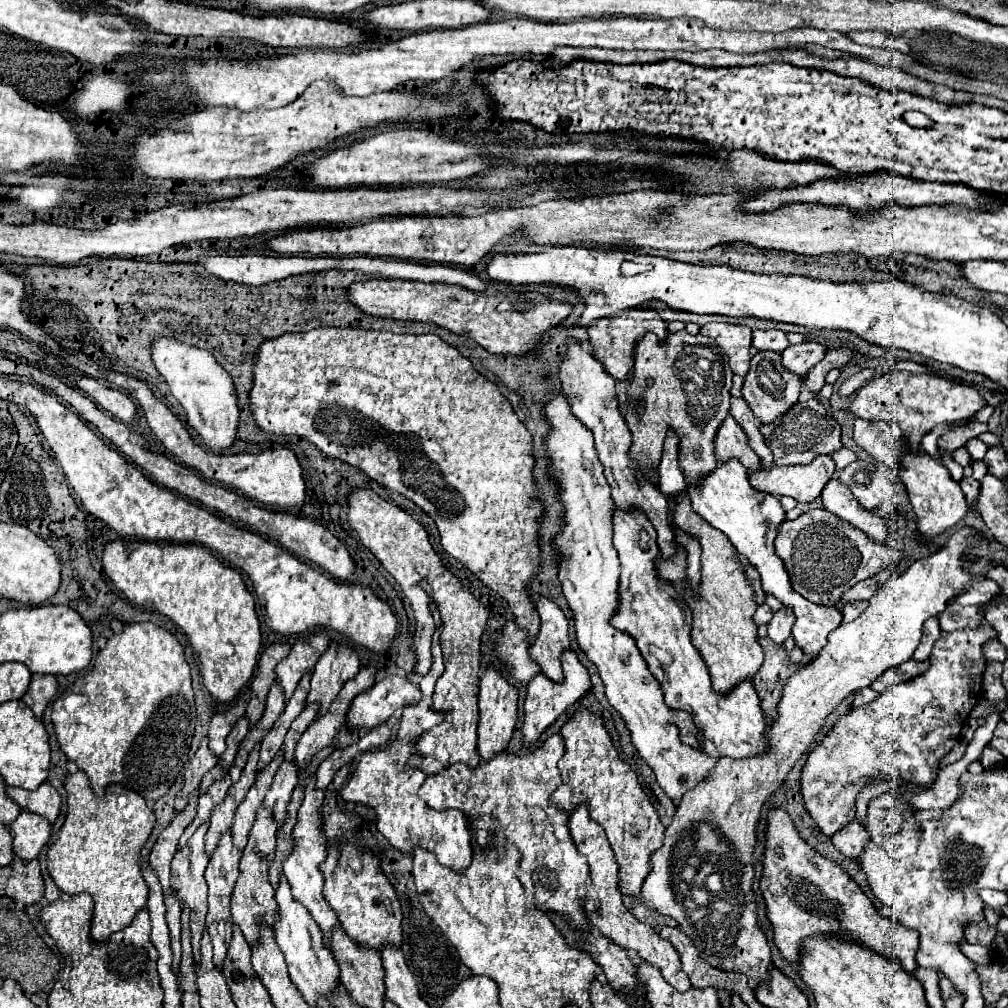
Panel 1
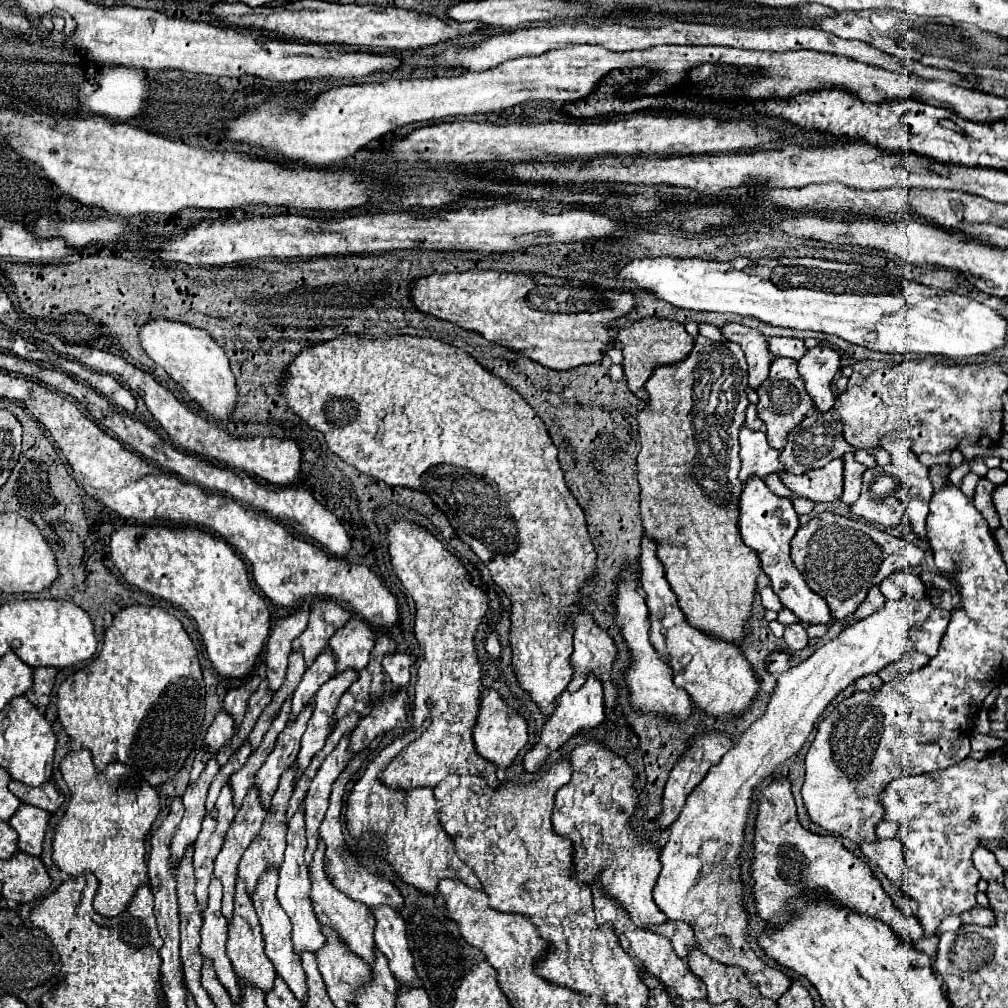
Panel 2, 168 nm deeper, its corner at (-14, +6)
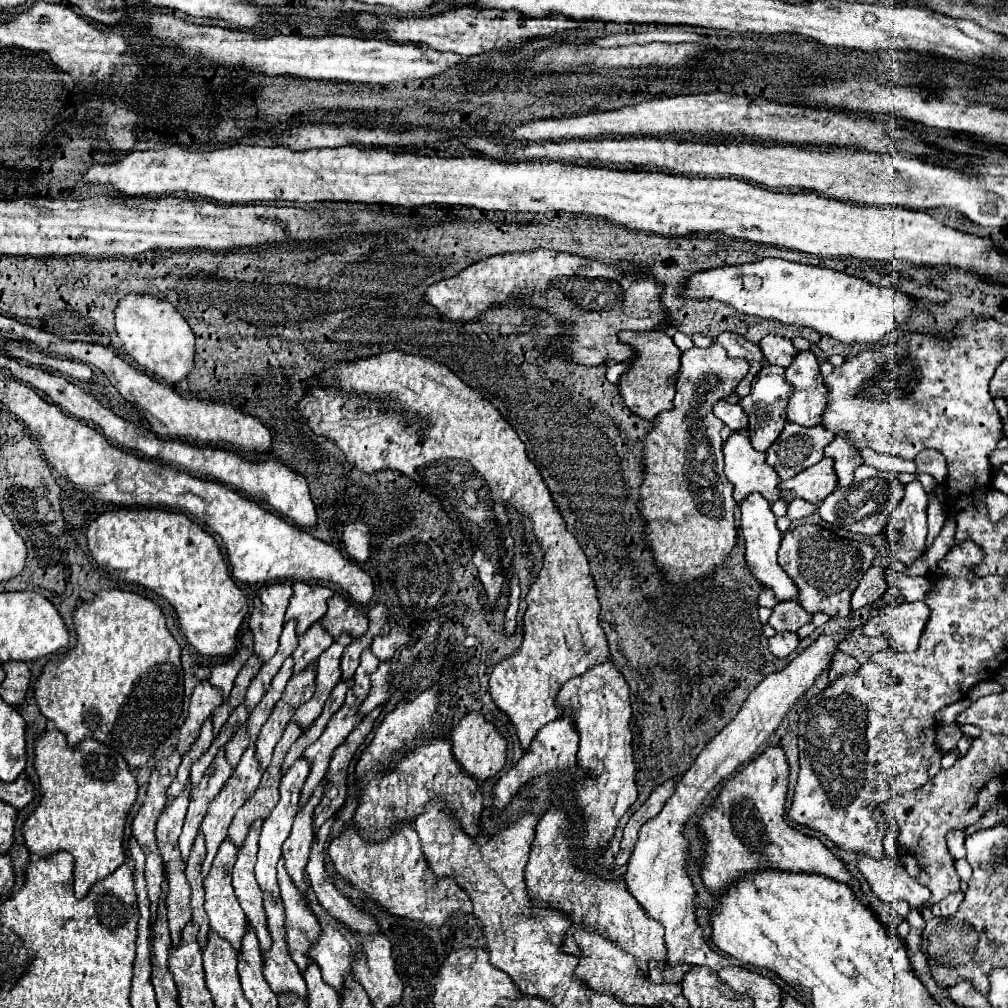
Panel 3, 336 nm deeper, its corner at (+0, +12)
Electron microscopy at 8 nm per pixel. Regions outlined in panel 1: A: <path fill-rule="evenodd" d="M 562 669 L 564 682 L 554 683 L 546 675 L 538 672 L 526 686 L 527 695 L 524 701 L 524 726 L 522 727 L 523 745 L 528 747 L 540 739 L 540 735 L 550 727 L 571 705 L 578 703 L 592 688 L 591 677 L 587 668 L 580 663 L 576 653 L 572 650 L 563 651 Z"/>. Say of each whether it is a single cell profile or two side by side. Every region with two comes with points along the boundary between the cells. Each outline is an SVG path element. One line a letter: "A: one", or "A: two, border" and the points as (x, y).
A: one

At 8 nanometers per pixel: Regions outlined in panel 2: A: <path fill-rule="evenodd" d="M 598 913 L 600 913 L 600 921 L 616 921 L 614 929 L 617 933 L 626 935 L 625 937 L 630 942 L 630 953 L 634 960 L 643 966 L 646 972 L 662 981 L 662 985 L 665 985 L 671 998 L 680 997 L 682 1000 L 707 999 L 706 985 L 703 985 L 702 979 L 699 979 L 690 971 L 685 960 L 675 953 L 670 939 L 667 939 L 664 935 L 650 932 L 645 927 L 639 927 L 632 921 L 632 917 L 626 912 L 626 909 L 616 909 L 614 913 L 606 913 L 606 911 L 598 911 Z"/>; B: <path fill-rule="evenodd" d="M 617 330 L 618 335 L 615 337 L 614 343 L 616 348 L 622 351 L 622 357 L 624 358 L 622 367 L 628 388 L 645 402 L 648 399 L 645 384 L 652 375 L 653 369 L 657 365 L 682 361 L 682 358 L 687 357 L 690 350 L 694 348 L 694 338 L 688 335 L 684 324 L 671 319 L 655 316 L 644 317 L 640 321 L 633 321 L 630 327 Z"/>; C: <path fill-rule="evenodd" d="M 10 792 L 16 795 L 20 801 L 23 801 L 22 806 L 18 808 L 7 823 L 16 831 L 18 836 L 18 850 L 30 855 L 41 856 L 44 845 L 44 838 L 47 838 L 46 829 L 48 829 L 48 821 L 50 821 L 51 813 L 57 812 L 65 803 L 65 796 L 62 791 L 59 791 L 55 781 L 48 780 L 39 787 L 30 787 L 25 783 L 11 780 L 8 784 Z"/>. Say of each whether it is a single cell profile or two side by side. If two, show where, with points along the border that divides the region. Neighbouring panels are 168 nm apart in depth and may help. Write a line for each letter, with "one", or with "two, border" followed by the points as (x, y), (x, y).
A: one
B: one
C: two, border (23, 803), (34, 804), (50, 813)

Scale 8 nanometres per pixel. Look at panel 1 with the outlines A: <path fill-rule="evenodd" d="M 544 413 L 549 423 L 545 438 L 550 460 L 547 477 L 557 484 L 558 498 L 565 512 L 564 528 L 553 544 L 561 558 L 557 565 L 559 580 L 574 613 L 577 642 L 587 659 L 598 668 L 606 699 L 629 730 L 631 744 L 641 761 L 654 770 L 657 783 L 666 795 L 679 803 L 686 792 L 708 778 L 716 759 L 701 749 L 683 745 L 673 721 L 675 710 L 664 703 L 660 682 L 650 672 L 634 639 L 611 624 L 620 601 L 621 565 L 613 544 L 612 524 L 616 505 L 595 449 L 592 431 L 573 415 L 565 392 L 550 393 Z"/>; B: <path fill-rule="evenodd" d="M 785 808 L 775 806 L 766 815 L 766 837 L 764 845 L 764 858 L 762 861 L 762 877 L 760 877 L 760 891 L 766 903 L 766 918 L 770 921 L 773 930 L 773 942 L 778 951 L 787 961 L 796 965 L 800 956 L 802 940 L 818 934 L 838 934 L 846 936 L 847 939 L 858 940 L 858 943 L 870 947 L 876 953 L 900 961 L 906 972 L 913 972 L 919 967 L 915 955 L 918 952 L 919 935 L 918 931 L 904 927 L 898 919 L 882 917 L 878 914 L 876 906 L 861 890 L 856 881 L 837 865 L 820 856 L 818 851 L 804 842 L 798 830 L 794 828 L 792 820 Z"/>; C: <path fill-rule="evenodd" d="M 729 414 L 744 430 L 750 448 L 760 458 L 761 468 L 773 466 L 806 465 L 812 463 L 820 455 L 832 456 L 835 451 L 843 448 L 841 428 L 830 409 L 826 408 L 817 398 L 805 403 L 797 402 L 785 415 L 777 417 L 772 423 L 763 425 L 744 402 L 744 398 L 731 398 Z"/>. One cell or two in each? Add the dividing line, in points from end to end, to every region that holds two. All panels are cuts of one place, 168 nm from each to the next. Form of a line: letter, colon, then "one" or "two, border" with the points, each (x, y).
A: one
B: one
C: two, border (761, 424), (759, 430), (763, 440), (771, 450), (774, 465)

